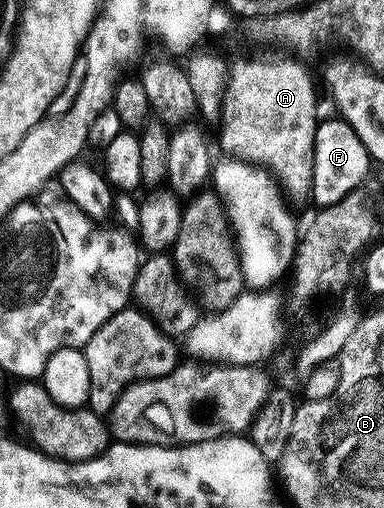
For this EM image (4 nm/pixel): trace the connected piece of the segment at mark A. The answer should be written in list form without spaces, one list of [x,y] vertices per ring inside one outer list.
[[[293,60],[234,61],[229,66],[220,121],[223,154],[265,169],[291,202],[311,196],[314,140],[320,120],[314,81],[302,66],[305,64]]]

